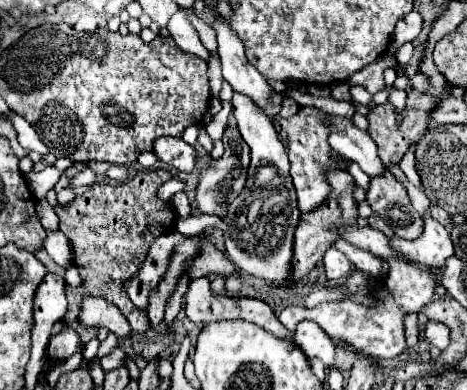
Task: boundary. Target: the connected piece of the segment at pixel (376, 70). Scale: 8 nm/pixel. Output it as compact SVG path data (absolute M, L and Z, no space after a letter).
M382 55L378 61L370 63L368 67L364 67L358 73L354 73L354 77L350 77L346 83L348 83L348 87L354 87L354 85L368 87L368 91L374 95L376 91L382 89L382 73L388 67L396 69L398 67L398 61L392 55Z

